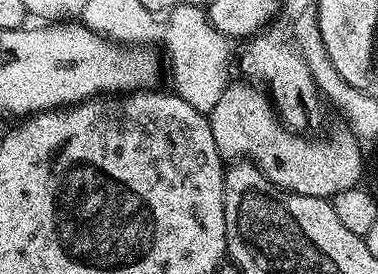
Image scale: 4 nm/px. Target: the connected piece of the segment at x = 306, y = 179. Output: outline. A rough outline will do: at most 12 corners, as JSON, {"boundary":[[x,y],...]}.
{"boundary":[[232,81],[207,115],[225,160],[278,190],[358,185],[356,134],[308,142],[266,91]]}

